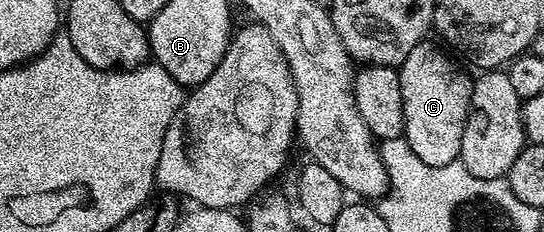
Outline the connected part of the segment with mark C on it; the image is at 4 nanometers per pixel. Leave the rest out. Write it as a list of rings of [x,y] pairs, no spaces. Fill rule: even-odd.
[[[424,43],[413,47],[405,63],[398,66],[405,115],[403,136],[409,147],[413,147],[417,159],[429,163],[429,167],[445,167],[445,163],[459,160],[473,81],[438,49],[438,44],[435,45]]]

